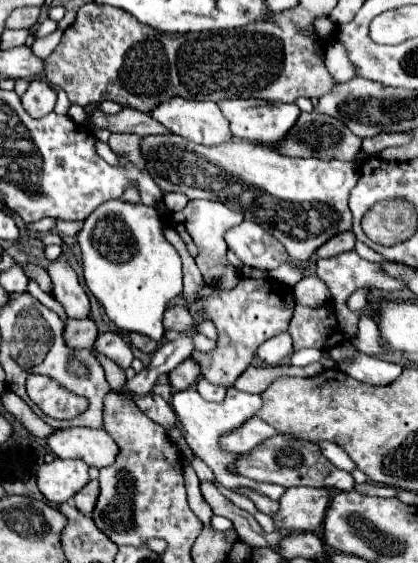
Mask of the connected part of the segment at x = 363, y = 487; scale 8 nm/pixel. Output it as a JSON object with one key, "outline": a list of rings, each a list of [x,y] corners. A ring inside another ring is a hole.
{"outline":[[[365,482],[365,484],[357,484],[355,488],[357,488],[357,492],[369,494],[369,496],[383,496],[383,498],[395,496],[395,494],[399,492],[397,488],[387,488],[387,486],[379,486],[379,484],[373,484],[373,482]]]}

